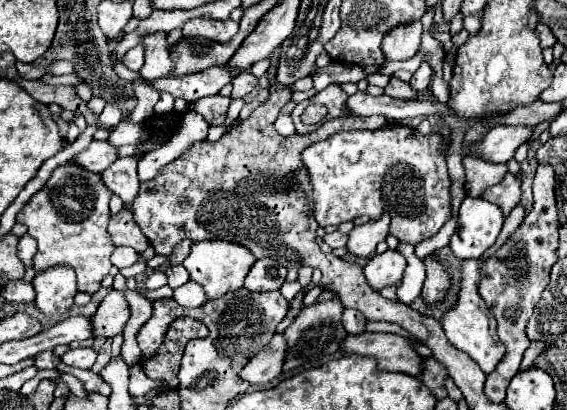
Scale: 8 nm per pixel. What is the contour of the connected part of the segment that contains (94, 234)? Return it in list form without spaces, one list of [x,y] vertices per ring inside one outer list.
[[[65,163],[53,171],[45,187],[27,201],[23,211],[17,213],[17,223],[23,223],[27,233],[39,243],[39,251],[33,259],[35,273],[47,271],[55,265],[69,265],[77,273],[79,291],[93,295],[101,287],[101,279],[111,269],[109,257],[115,251],[107,231],[111,219],[111,195],[111,189],[107,189],[99,173],[75,167],[75,163]]]

